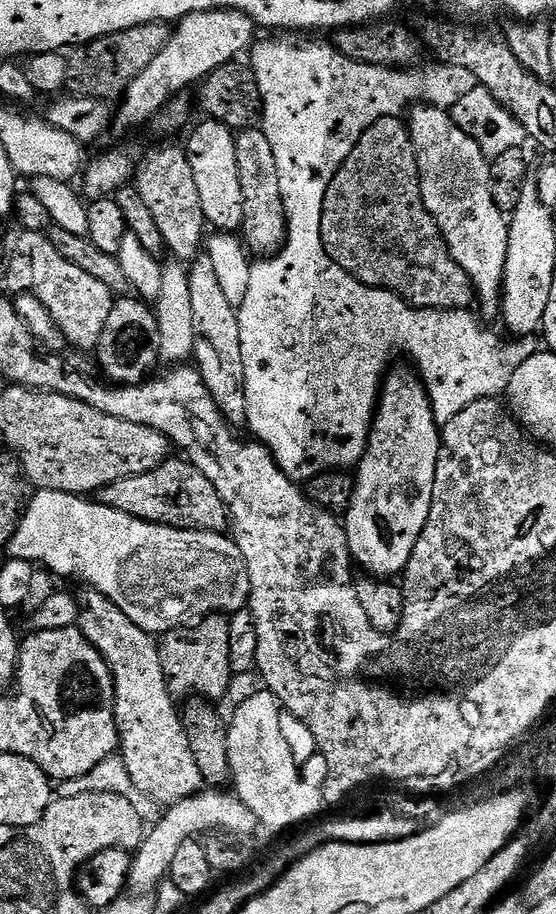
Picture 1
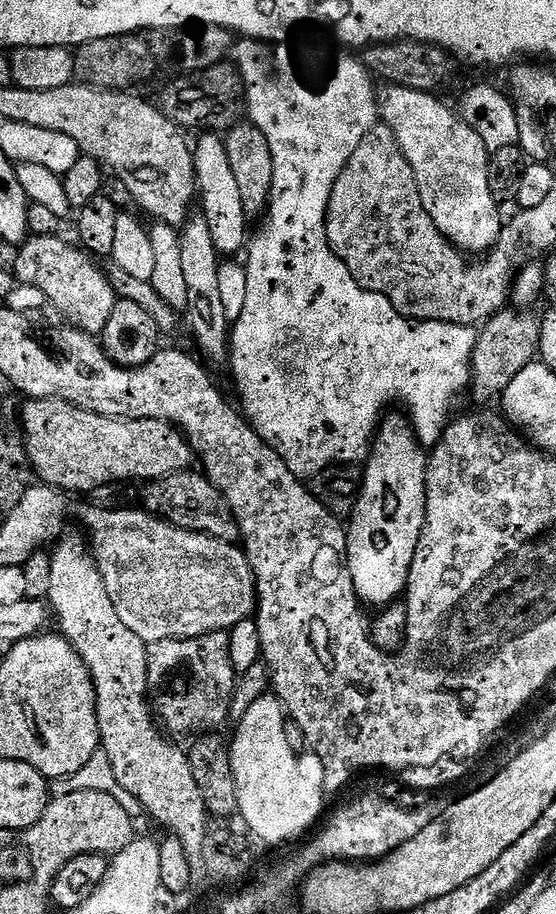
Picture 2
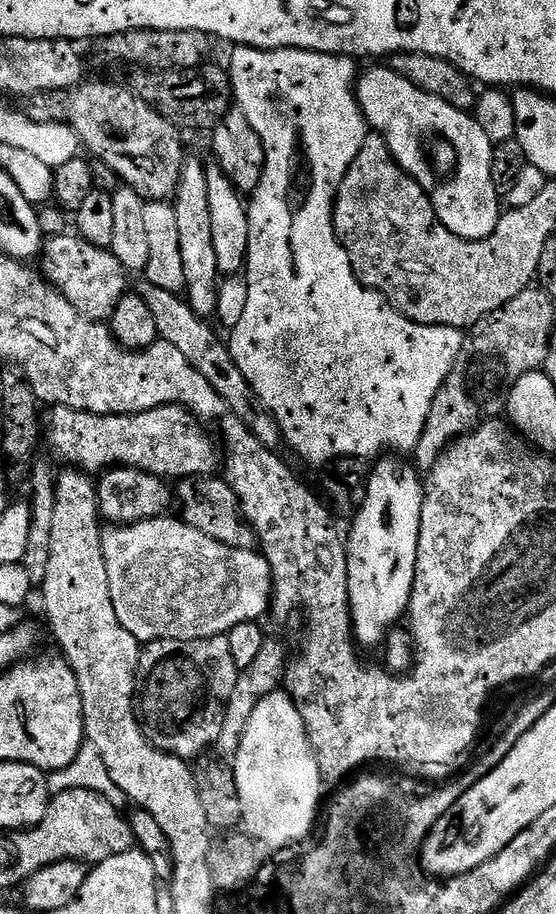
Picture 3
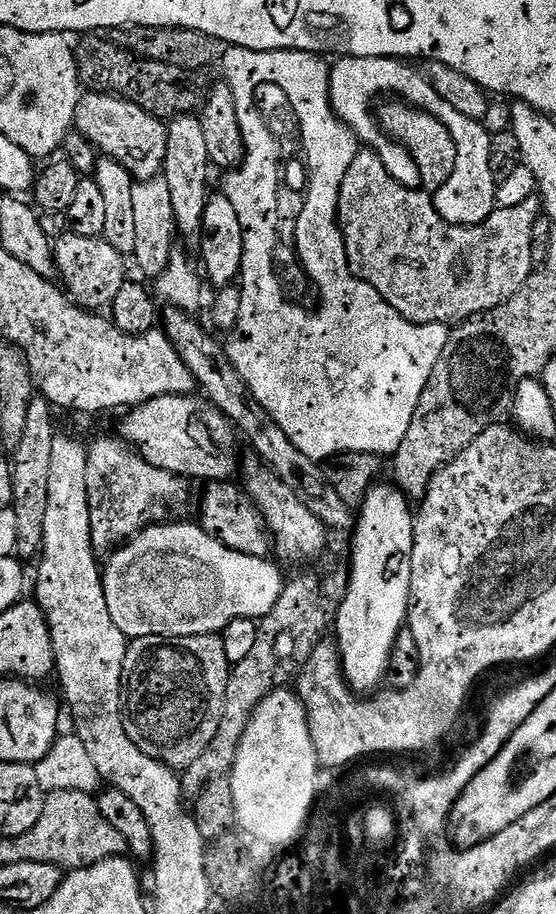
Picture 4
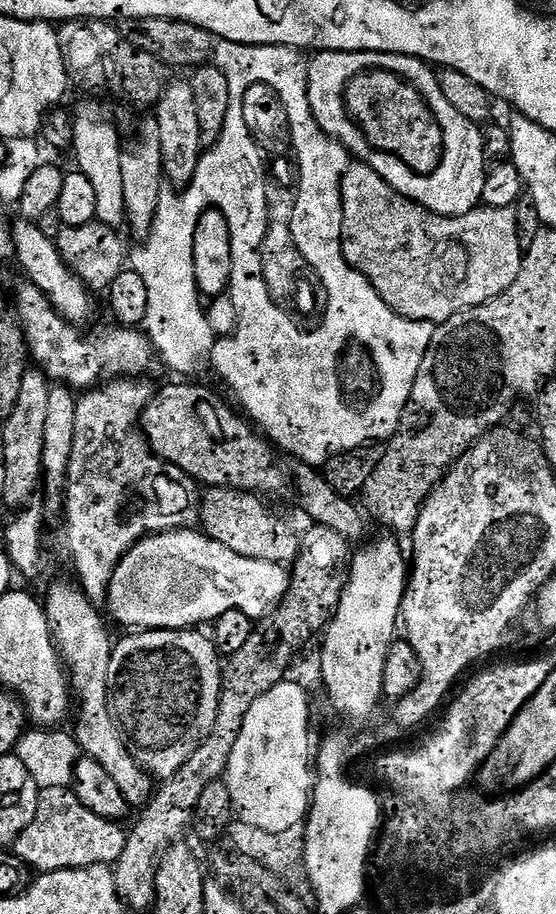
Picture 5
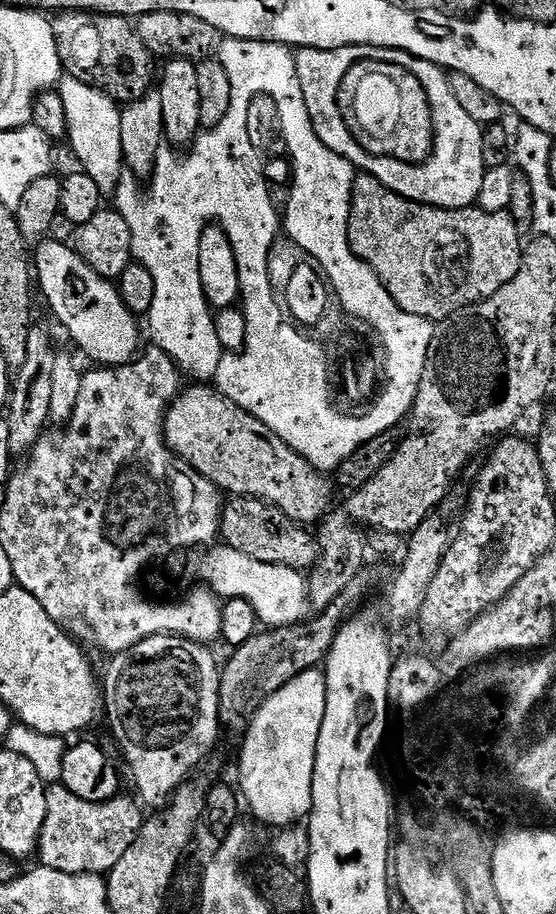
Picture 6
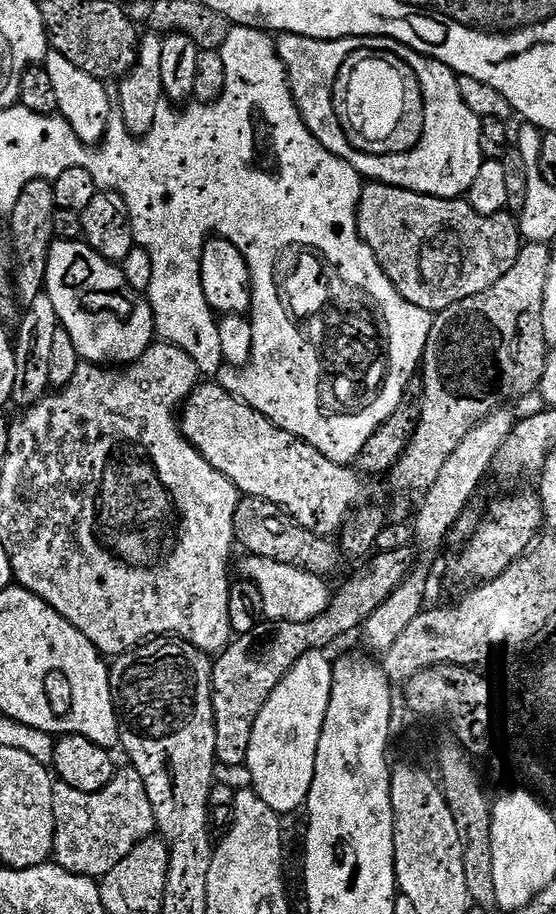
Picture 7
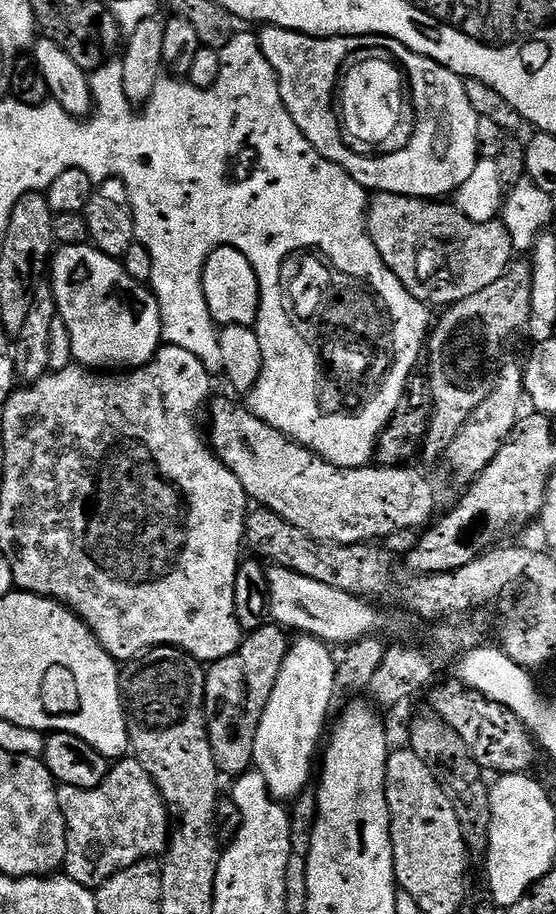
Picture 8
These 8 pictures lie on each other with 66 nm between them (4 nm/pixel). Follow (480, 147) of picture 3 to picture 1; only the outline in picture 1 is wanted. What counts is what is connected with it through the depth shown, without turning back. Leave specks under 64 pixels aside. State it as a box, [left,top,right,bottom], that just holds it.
[406,106,506,305]

